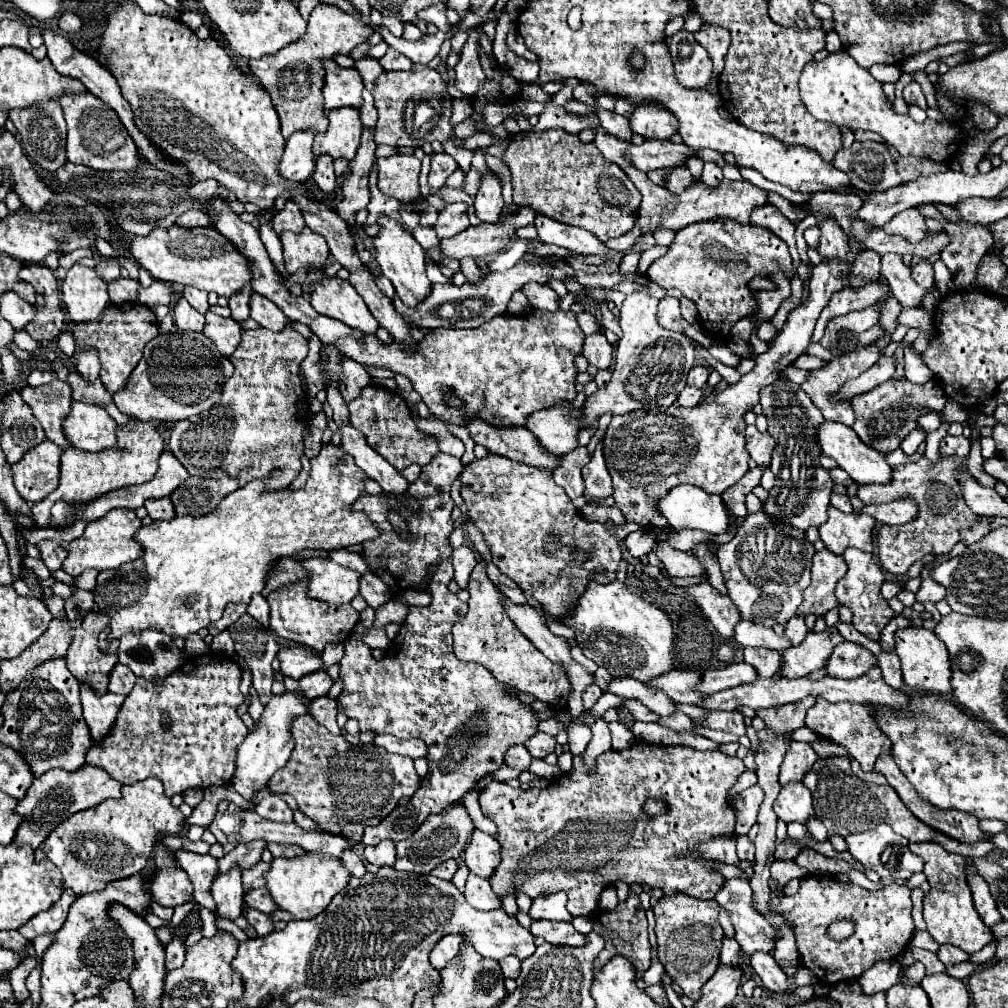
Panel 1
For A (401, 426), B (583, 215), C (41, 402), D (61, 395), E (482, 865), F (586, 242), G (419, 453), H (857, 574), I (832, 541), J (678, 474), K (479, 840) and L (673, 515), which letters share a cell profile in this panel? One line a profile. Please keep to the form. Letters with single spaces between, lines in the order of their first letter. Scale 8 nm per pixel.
A G
B
C D
E K
F
H
I
J
L

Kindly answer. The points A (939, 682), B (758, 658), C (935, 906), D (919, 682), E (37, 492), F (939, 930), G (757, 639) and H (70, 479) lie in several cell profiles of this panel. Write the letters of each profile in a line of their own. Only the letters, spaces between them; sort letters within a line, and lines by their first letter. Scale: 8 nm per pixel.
A D
B
C F
E
G
H

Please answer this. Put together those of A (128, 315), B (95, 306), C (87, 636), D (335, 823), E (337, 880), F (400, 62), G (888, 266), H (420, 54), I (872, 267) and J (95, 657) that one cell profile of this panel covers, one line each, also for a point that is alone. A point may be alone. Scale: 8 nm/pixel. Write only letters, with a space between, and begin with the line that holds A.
A
B
C J
D
E
F
G
H
I

